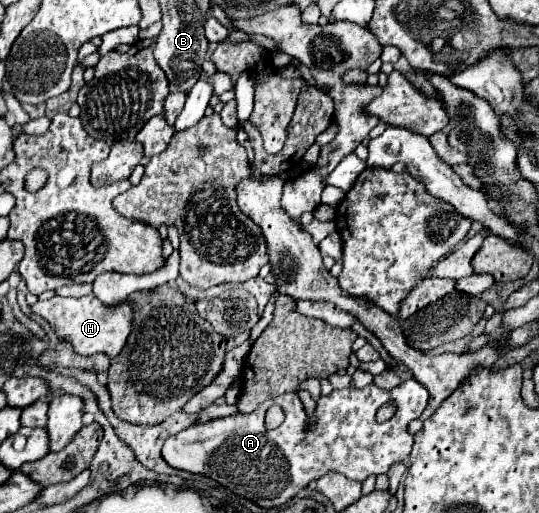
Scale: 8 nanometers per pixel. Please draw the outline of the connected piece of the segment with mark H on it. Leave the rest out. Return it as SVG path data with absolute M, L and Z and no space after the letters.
M94 294L82 296L82 298L66 298L66 296L54 296L50 300L38 300L32 306L34 314L40 314L42 318L46 318L56 334L64 340L70 340L74 350L78 354L96 354L96 352L104 352L110 358L118 356L122 346L126 344L126 338L130 336L130 318L134 318L134 310L130 310L130 306L126 306L126 302L118 304L116 308L110 308L106 304L102 304Z

